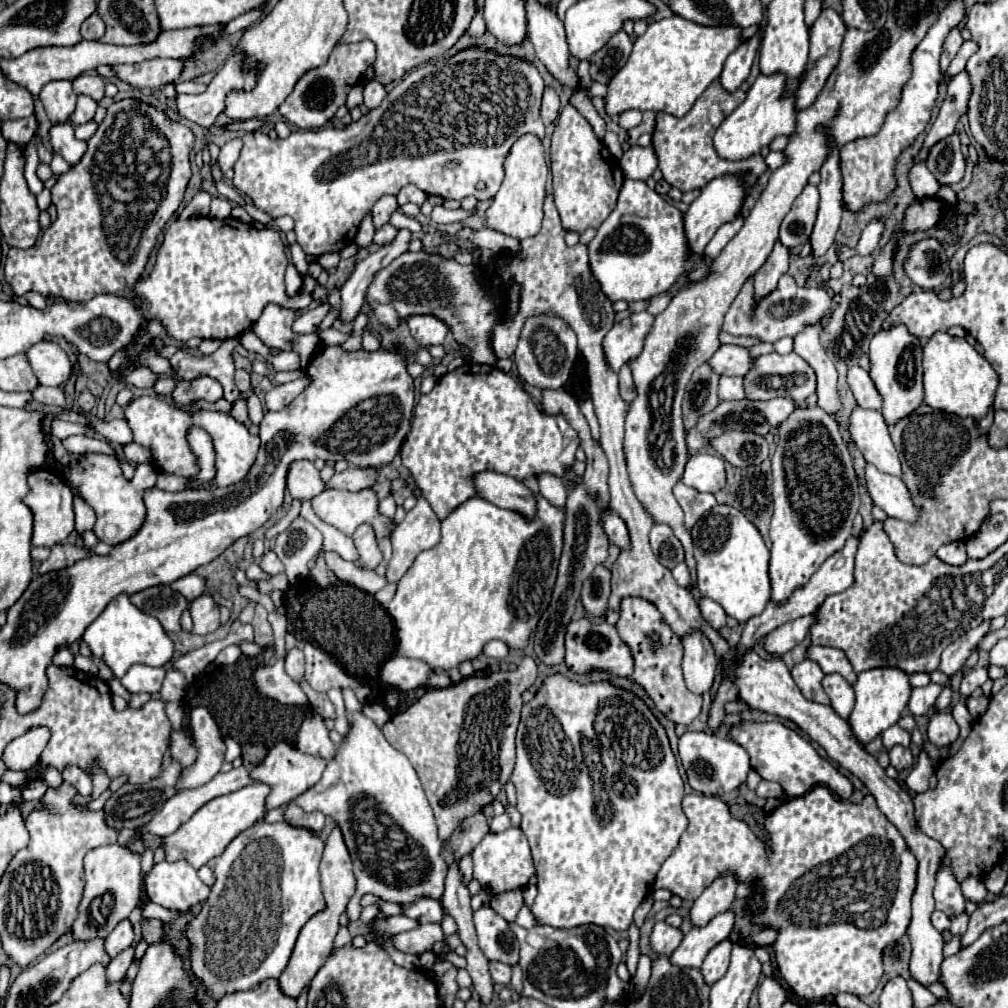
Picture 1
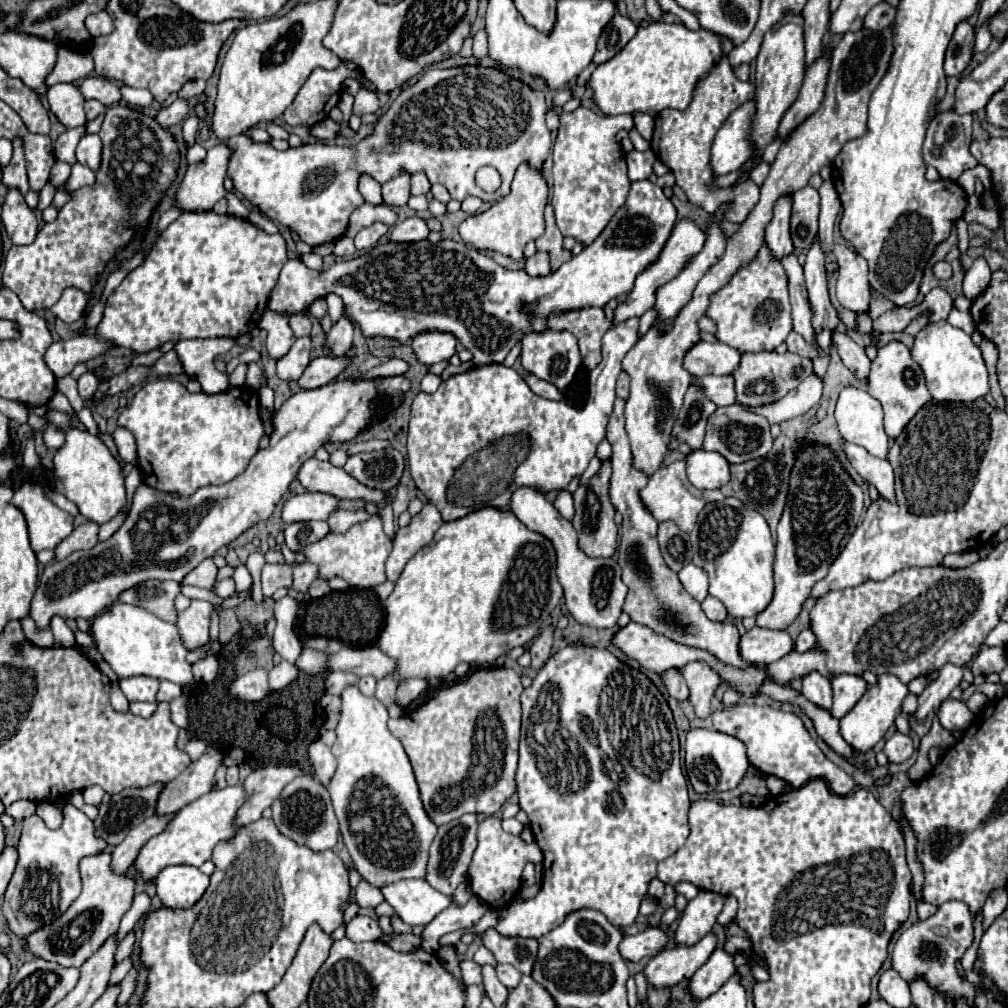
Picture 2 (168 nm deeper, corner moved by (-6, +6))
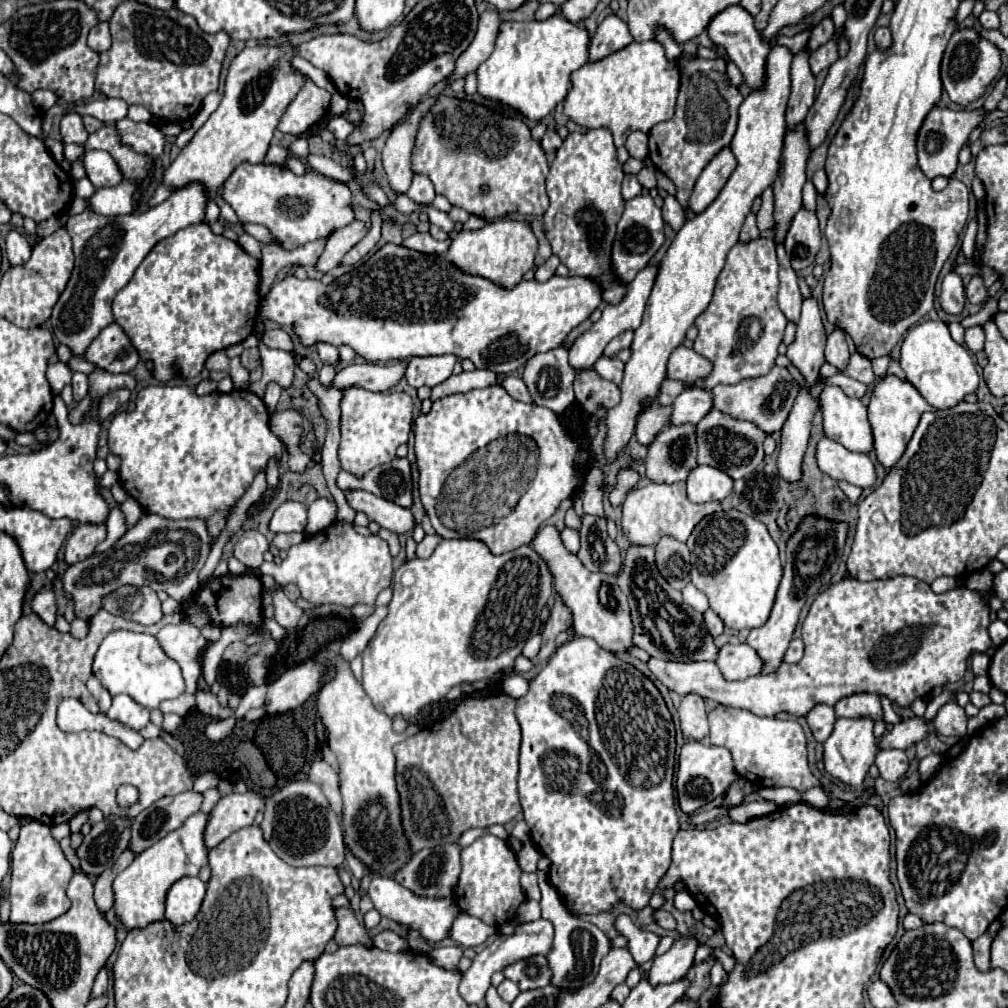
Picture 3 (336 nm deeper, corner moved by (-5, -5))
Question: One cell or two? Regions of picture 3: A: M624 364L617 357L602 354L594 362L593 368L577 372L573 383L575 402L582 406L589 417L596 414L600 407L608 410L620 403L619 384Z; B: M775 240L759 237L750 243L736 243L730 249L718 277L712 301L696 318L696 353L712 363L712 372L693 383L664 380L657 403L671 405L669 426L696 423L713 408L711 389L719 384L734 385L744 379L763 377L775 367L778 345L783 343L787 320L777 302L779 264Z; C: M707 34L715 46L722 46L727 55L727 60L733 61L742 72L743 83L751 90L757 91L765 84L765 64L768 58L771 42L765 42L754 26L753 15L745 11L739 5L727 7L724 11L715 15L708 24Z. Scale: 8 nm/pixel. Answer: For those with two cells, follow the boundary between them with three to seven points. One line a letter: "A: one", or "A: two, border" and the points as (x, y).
A: two, border (593, 368), (602, 378), (611, 380), (618, 385)
B: two, border (710, 391), (702, 387), (685, 388), (671, 404)
C: one

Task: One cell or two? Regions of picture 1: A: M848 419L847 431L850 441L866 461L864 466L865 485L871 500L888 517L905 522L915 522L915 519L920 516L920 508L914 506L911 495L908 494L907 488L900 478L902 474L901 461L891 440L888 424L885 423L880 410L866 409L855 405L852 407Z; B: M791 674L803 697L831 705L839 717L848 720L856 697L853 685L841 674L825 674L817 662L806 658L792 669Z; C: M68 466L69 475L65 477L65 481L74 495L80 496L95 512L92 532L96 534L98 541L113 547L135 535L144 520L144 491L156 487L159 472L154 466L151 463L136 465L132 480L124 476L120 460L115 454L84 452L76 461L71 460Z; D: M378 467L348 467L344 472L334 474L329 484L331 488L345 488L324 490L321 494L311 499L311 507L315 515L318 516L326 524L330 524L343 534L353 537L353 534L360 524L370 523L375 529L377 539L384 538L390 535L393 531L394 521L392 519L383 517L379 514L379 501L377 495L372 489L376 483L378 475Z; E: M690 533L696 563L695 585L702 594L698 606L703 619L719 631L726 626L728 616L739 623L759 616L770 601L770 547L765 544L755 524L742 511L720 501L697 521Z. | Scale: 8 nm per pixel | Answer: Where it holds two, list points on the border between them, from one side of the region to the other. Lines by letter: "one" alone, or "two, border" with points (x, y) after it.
A: two, border (866, 463), (872, 463), (881, 471), (899, 476)
B: two, border (826, 674), (821, 680), (821, 686), (829, 698), (830, 704)
C: one
D: two, border (371, 489), (357, 490), (344, 490)
E: two, border (702, 597), (712, 599), (728, 615)

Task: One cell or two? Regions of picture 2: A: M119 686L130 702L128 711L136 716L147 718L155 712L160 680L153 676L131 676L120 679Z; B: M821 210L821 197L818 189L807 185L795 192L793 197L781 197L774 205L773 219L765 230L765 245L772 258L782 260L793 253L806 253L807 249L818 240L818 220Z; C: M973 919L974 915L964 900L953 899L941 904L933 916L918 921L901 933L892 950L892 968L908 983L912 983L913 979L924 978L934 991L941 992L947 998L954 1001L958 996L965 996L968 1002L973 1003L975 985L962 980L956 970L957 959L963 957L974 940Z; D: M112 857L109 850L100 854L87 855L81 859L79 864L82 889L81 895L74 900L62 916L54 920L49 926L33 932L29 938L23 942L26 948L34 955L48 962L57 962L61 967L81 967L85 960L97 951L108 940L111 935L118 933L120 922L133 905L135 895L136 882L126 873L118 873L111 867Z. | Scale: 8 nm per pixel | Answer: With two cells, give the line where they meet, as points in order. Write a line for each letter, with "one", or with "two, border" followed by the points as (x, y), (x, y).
A: two, border (156, 701), (142, 702), (136, 700), (130, 702)
B: two, border (792, 197), (789, 214), (789, 235), (795, 252)
C: one
D: one

